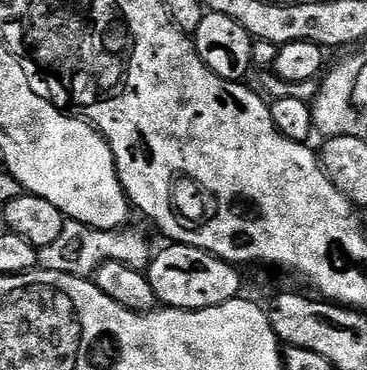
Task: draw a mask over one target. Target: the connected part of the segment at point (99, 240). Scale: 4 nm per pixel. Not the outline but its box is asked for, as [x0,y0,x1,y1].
[38,220,152,278]

